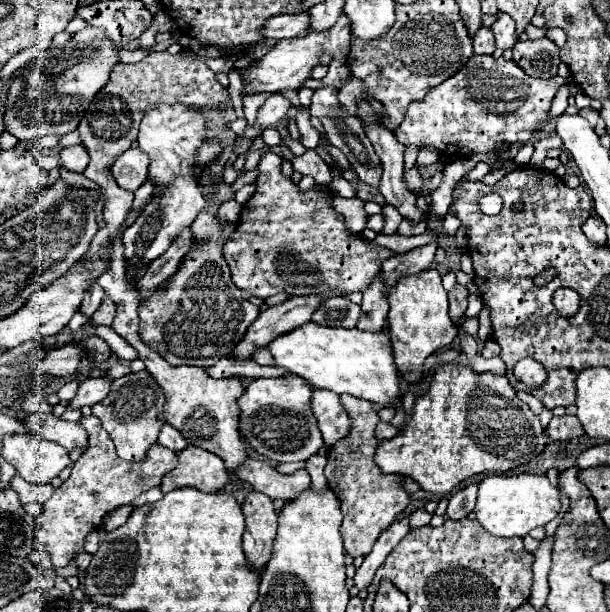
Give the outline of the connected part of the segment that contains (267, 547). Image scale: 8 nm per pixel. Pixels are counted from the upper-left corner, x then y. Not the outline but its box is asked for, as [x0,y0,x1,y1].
[242,491,276,569]

